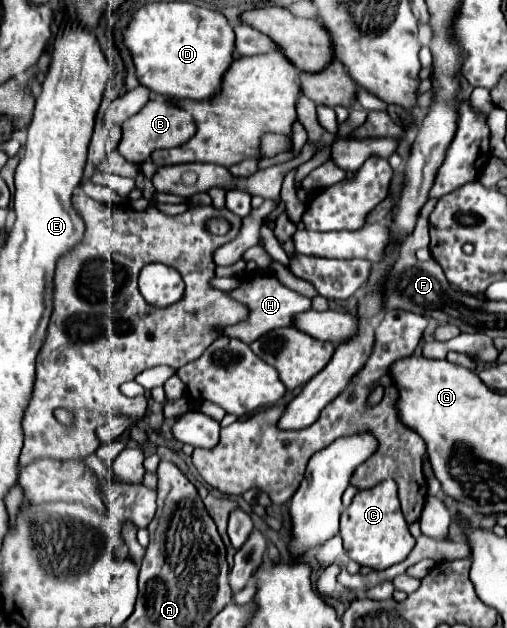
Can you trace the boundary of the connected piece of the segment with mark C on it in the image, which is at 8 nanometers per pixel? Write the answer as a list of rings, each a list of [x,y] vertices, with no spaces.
[[[384,480],[370,490],[360,490],[352,504],[340,516],[340,536],[344,540],[344,550],[350,560],[358,562],[360,566],[370,566],[376,570],[384,570],[392,564],[406,560],[412,552],[416,540],[408,530],[408,522],[402,516],[396,482]]]

